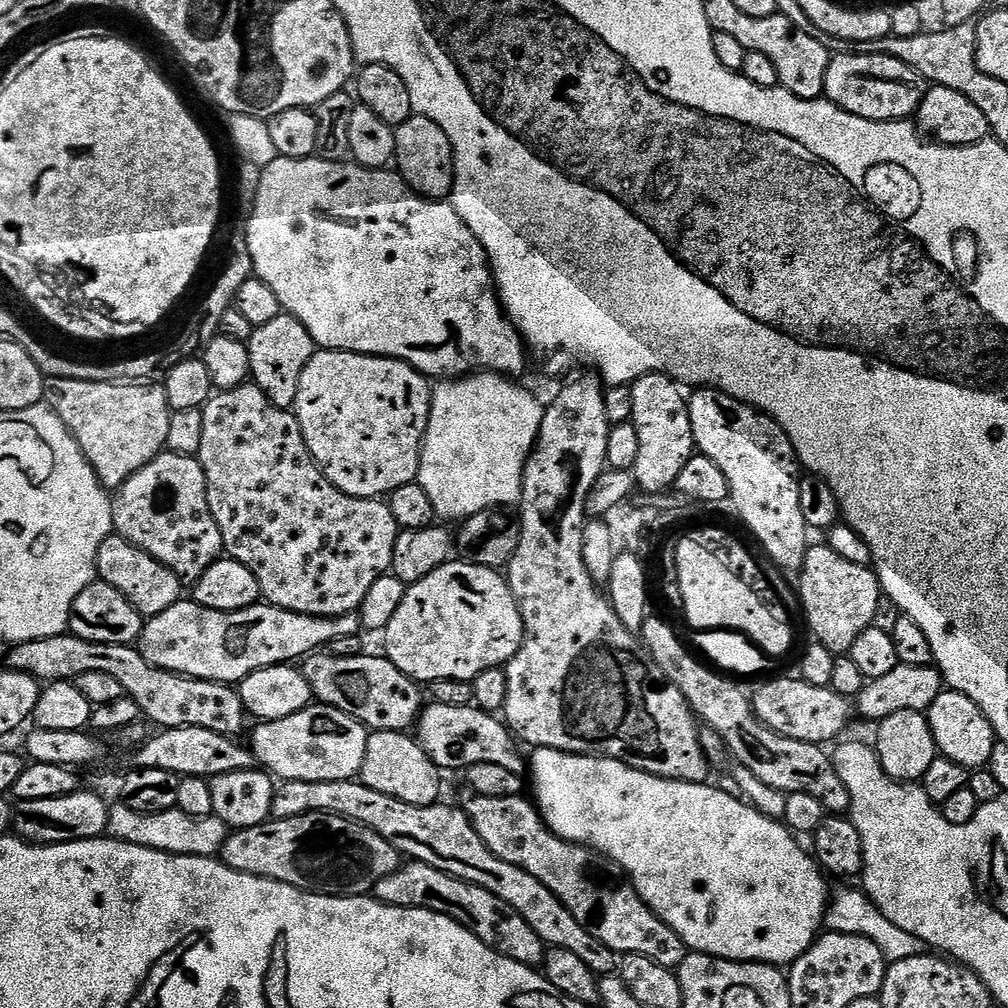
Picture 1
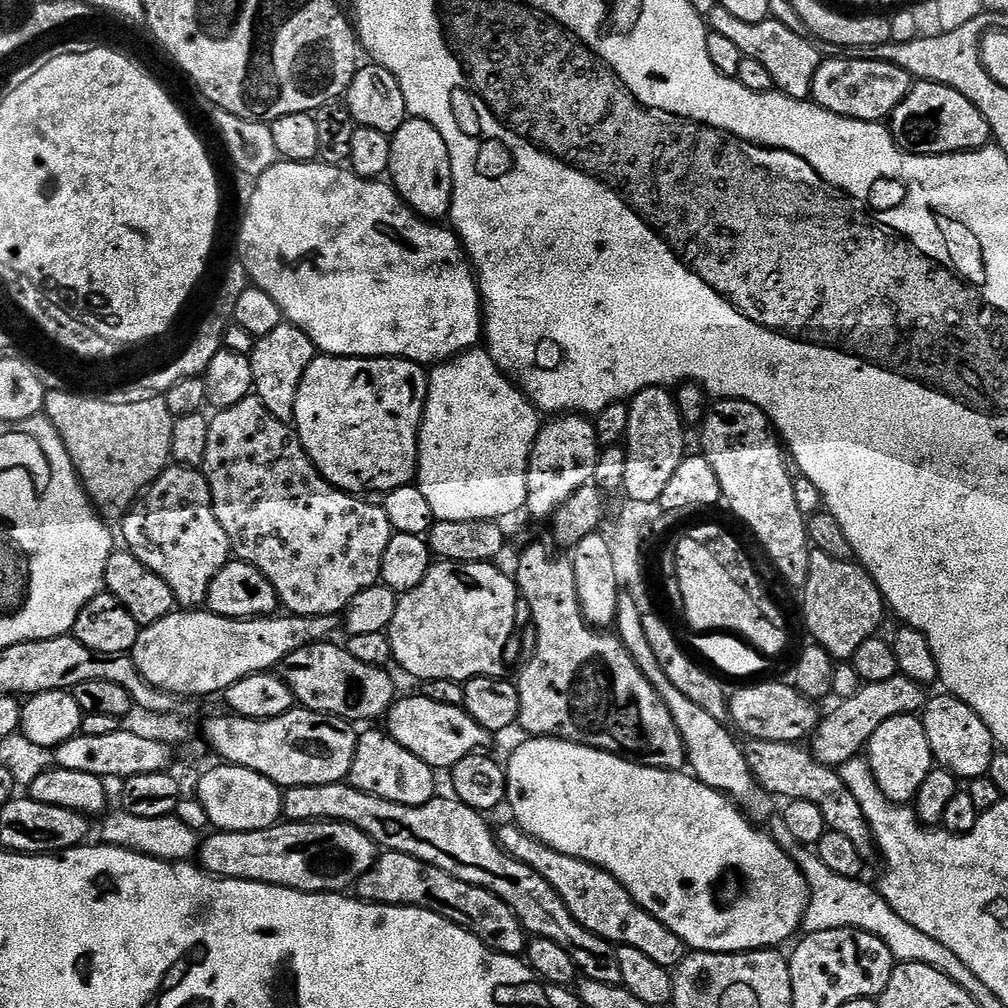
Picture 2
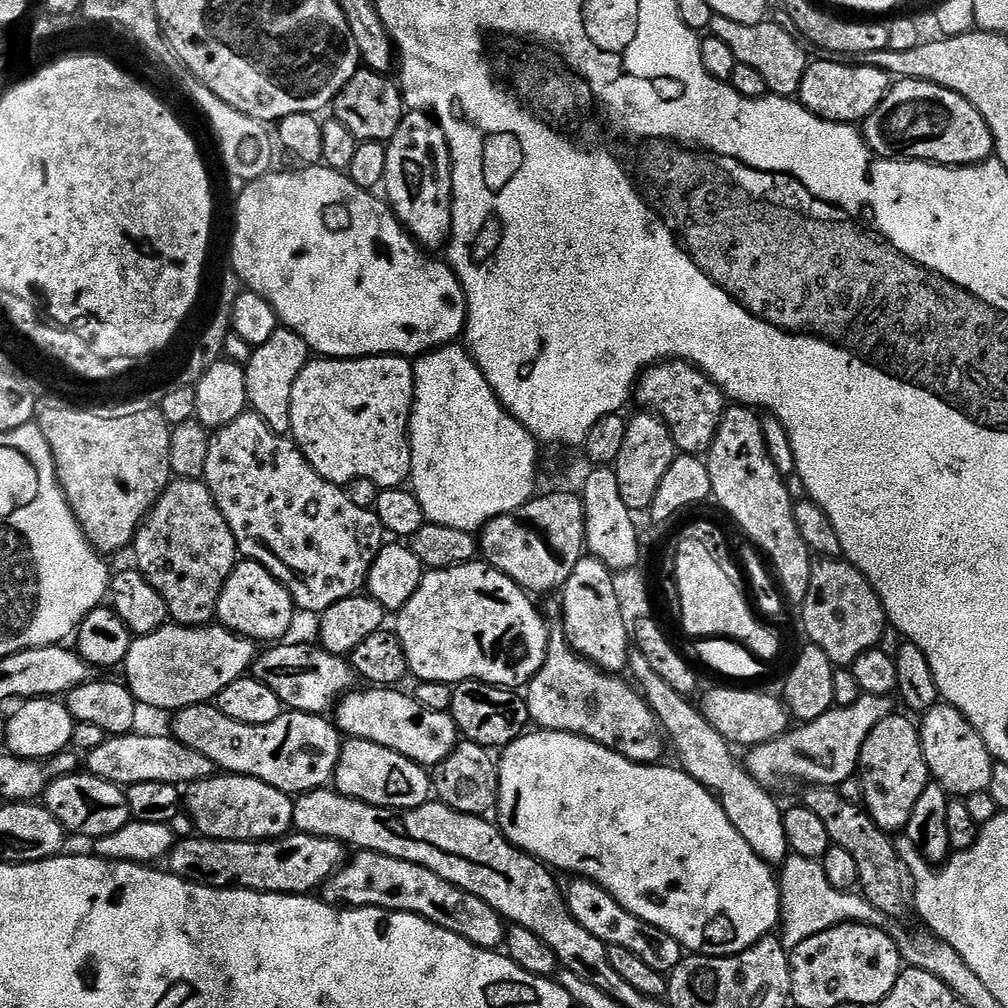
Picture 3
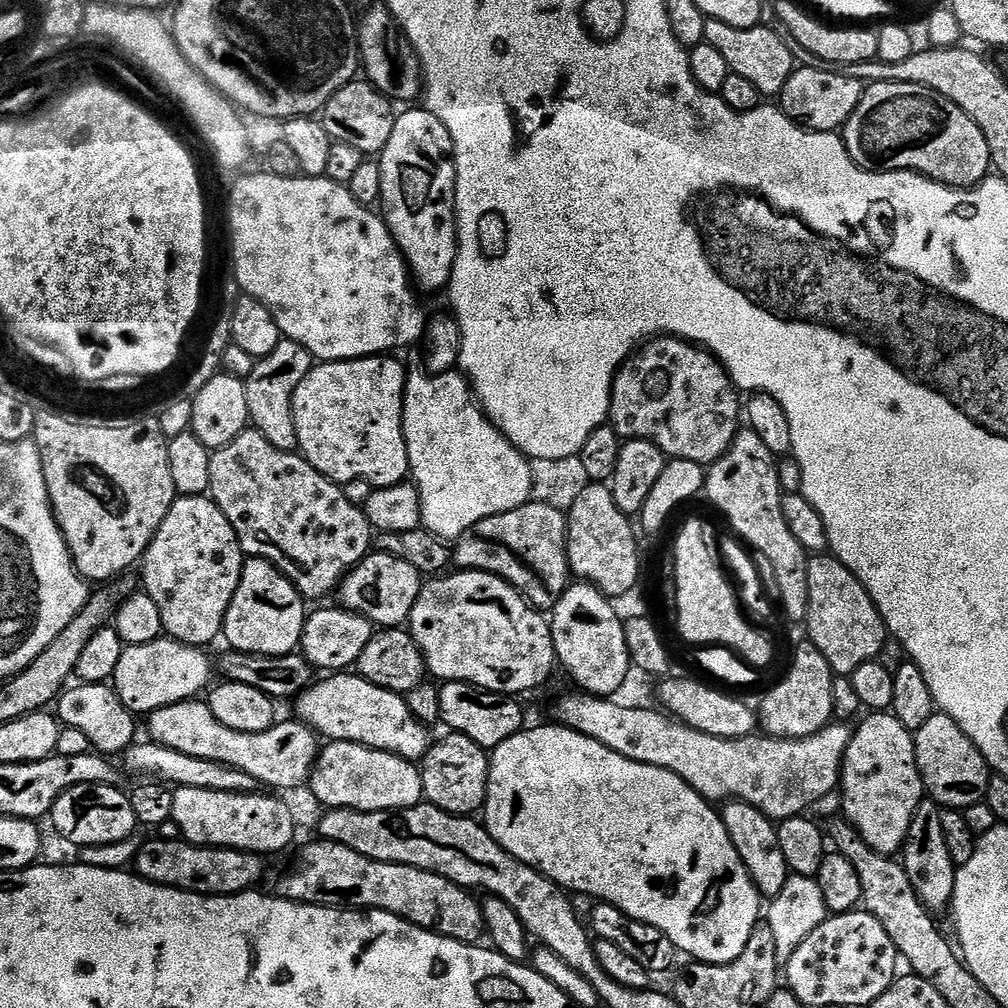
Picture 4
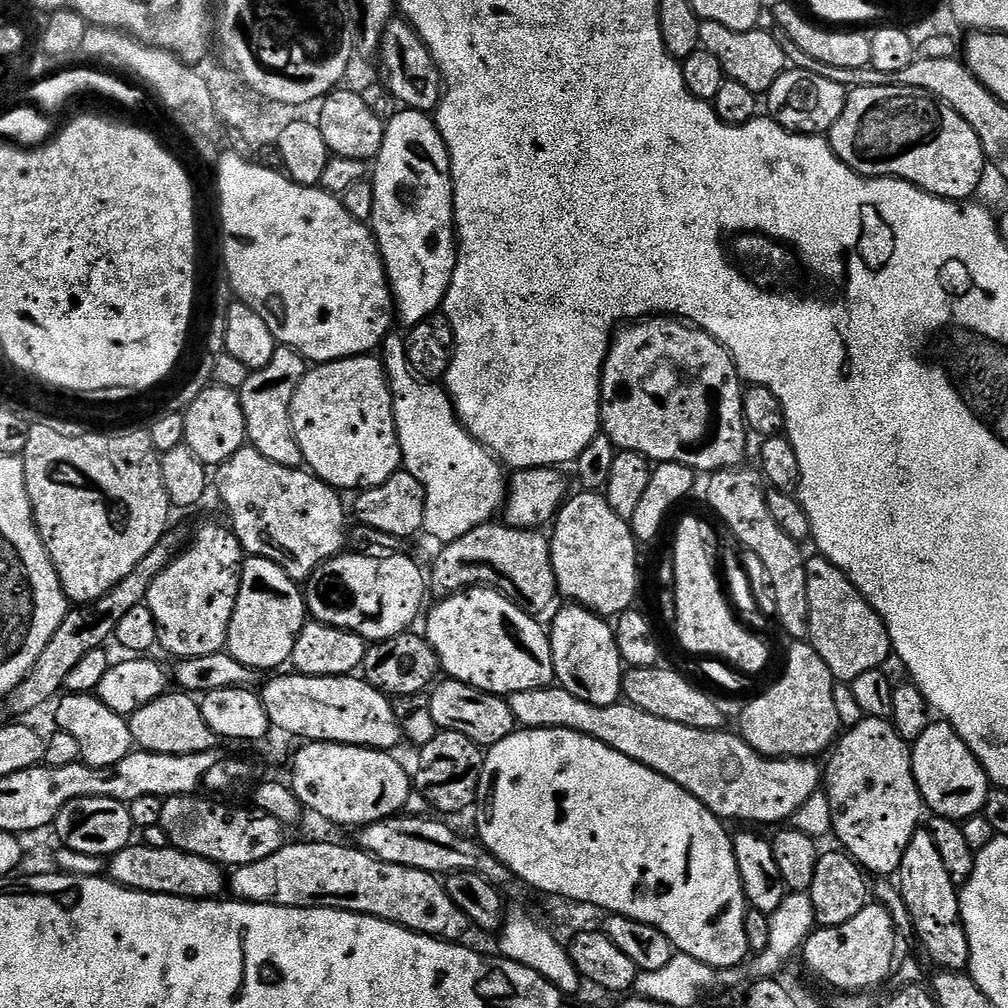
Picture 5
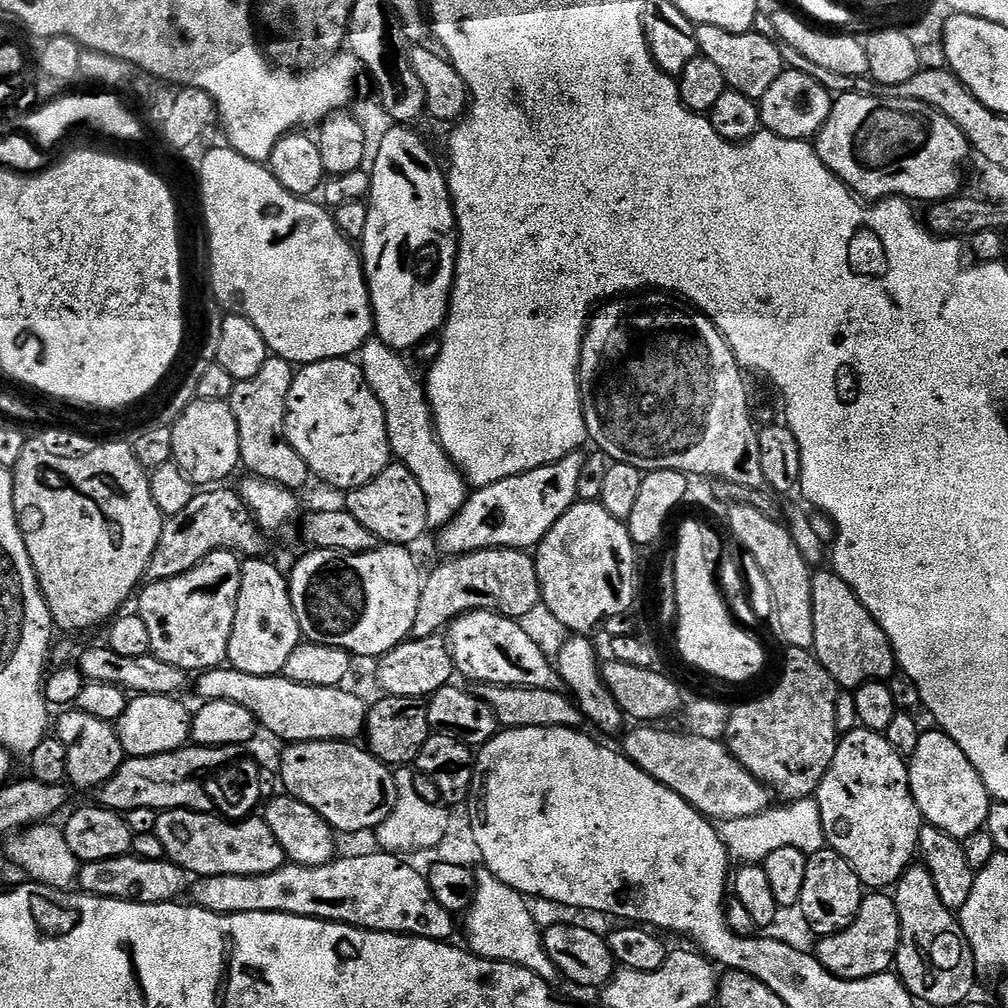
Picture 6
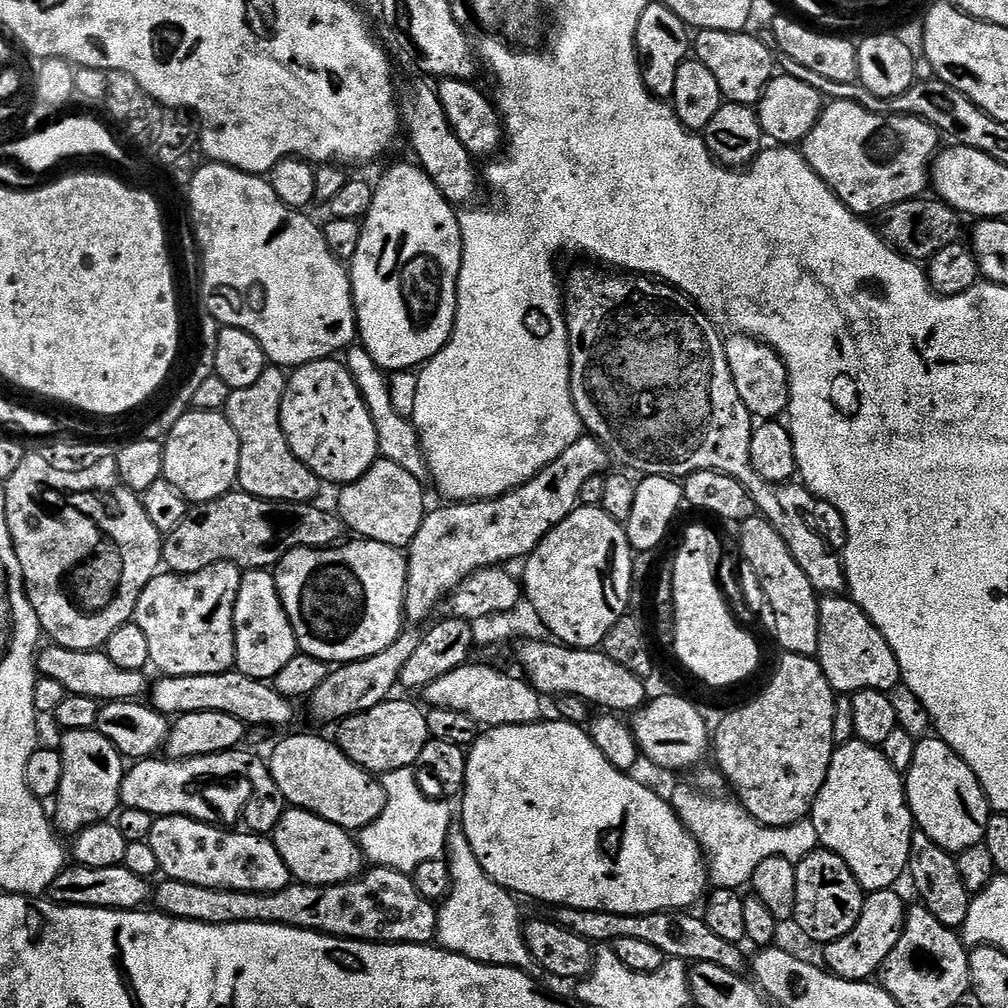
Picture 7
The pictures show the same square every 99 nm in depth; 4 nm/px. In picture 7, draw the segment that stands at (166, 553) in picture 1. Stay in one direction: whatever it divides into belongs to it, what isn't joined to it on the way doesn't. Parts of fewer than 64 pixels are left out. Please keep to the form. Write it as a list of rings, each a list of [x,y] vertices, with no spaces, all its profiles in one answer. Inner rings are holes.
[[[215,564],[214,566],[206,566],[206,570],[198,570],[194,574],[186,574],[185,576],[158,574],[144,587],[142,594],[138,598],[134,623],[142,626],[142,630],[146,633],[146,639],[150,646],[150,664],[153,669],[155,667],[157,668],[157,673],[166,676],[193,676],[194,674],[222,674],[223,672],[230,672],[235,669],[236,643],[234,642],[234,606],[238,598],[241,575],[241,569],[237,568],[234,564]]]

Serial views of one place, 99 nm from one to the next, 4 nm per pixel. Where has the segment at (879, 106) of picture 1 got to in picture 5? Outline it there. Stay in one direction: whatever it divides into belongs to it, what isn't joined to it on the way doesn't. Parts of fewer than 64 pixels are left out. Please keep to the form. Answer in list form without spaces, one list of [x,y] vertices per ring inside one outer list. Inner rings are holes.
[[[789,67],[766,93],[766,112],[768,108],[767,115],[788,132],[798,132],[801,136],[828,134],[848,105],[849,95],[849,89],[838,86],[838,82]]]

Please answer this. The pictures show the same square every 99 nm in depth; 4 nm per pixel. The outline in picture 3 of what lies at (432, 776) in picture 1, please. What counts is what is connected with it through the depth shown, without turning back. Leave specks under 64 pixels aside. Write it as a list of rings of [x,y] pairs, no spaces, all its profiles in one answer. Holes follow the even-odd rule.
[[[351,738],[345,739],[341,743],[340,757],[334,777],[334,788],[342,796],[349,796],[379,808],[402,808],[405,810],[420,808],[429,803],[434,792],[434,784],[430,779],[429,769],[422,767],[421,764],[414,763],[410,758],[406,758],[394,750],[386,750],[386,746],[378,746],[378,742],[366,742],[365,740]]]

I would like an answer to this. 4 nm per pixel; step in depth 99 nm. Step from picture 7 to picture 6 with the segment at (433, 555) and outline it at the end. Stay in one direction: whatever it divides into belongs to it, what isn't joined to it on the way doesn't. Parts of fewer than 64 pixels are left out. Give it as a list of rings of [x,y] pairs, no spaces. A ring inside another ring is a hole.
[[[571,452],[557,464],[547,464],[497,484],[475,489],[464,507],[439,529],[440,548],[445,557],[464,556],[487,548],[532,550],[546,533],[578,500],[578,477],[582,474],[585,453]]]

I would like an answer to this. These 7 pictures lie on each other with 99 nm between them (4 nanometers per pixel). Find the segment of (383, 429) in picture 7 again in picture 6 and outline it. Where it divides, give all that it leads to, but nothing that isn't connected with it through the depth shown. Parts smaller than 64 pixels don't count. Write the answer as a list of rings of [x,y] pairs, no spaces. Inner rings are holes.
[[[378,338],[367,340],[358,353],[358,363],[370,382],[370,390],[374,390],[378,402],[382,402],[393,457],[418,478],[418,486],[422,486],[422,494],[426,494],[429,529],[439,530],[464,507],[470,495],[470,485],[440,445],[425,385],[404,359],[401,353]]]

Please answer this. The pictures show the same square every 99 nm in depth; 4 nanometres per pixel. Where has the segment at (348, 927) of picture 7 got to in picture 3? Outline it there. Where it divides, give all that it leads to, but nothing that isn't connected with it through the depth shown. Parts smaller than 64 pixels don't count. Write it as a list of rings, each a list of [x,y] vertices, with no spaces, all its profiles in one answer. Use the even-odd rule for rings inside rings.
[[[360,850],[353,856],[356,857],[353,860],[351,857],[344,867],[338,868],[322,885],[322,899],[325,904],[409,912],[466,938],[479,948],[496,950],[505,943],[504,917],[497,914],[486,902],[482,902],[482,898],[446,882],[446,878],[434,874],[434,870],[409,860],[390,858],[381,852]]]

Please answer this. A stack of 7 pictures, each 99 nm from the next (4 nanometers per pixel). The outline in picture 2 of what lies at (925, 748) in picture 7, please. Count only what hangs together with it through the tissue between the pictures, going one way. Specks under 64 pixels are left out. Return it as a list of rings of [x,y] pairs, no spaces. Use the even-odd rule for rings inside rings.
[[[943,694],[927,701],[922,713],[926,738],[930,742],[932,759],[947,772],[953,772],[961,781],[971,782],[988,775],[994,755],[994,741],[986,722],[966,702],[957,696]]]

